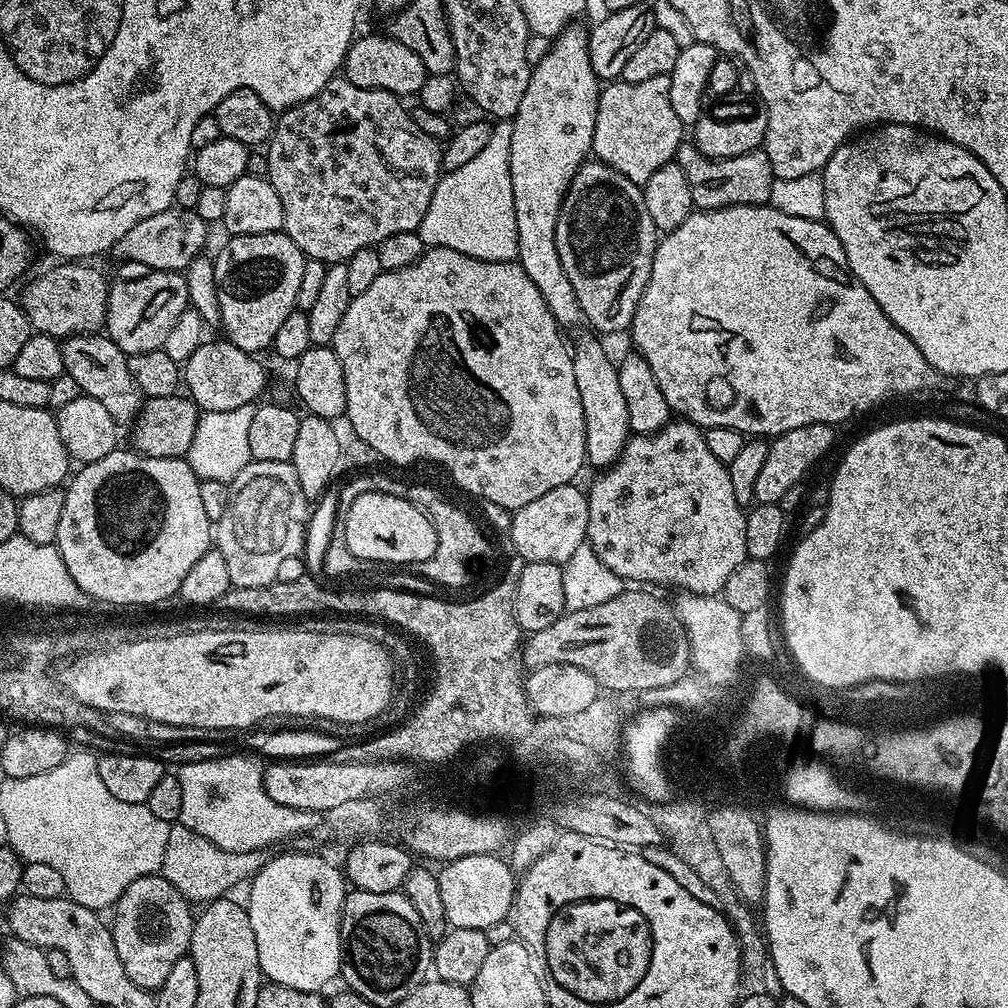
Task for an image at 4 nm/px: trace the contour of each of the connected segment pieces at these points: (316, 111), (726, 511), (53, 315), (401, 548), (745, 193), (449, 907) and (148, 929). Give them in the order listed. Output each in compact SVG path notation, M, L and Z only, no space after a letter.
M337 78L326 82L314 98L302 102L298 106L281 111L275 117L272 130L272 139L266 145L268 151L268 172L266 178L274 186L278 198L282 202L282 218L284 219L283 231L302 250L305 258L310 260L321 260L322 263L339 264L351 261L351 256L359 254L363 248L375 249L377 244L382 243L386 238L397 236L403 232L414 232L419 229L422 218L426 218L426 210L430 206L430 198L436 189L436 183L442 175L442 144L441 141L429 136L416 126L412 120L412 113L406 107L403 108L401 97L393 92L378 90L377 88L359 88L354 82L343 78Z
M683 418L673 419L662 430L652 433L651 436L629 435L628 444L622 450L619 460L616 461L611 470L604 470L599 473L600 476L593 482L592 488L587 489L588 493L588 538L587 543L592 545L594 554L614 570L621 580L631 582L637 580L637 585L652 586L648 584L669 584L681 593L692 593L698 596L716 596L723 593L726 586L726 578L738 570L742 561L748 559L746 550L746 512L734 498L734 486L730 482L728 466L718 462L714 454L710 454L710 449L706 447L706 438L698 424L691 424L689 420Z
M56 262L49 272L25 286L22 307L29 325L37 333L67 338L96 334L104 328L110 280L90 265L88 262Z
M362 494L345 520L346 544L351 554L363 562L377 560L380 564L412 564L419 566L428 560L436 549L436 528L428 515L410 500L392 494Z
M681 142L674 157L674 163L686 170L686 182L690 182L692 203L697 209L713 212L730 206L767 205L770 198L770 186L776 175L770 166L770 158L762 151L747 152L738 158L711 160L702 154L691 142Z
M499 855L467 856L447 861L439 869L442 908L453 928L489 929L498 922L508 920L514 908L517 877L512 868Z
M159 874L143 876L130 882L130 886L126 886L126 890L114 905L116 917L110 920L110 927L114 946L118 950L118 958L122 958L122 970L126 970L130 982L149 990L158 989L162 986L162 982L166 982L166 977L170 974L170 969L174 967L174 962L189 955L188 943L192 937L194 923L194 912L191 910L193 911L189 901L185 900L182 893L174 886L170 886L168 879Z

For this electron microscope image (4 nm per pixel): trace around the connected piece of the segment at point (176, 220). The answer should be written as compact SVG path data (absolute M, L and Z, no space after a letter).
M173 206L162 210L162 214L142 218L142 222L138 222L138 226L130 226L130 230L119 233L111 245L110 252L111 255L116 255L117 261L142 262L154 272L184 272L195 259L202 256L205 251L203 248L208 244L208 232L210 232L210 225L195 210L181 210Z

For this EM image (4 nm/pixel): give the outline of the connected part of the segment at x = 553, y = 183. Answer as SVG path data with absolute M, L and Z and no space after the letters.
M573 22L551 41L551 48L534 64L530 86L518 114L512 117L510 134L510 186L514 190L514 218L518 226L516 260L530 282L538 286L557 324L567 326L578 320L574 286L562 270L556 249L558 214L576 169L592 151L592 121L598 110L601 81L592 75L586 28Z

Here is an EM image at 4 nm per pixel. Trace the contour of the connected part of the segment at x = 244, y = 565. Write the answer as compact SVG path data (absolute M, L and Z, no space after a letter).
M253 460L230 481L226 514L215 521L214 548L226 558L233 588L266 587L277 581L283 559L300 556L310 513L310 497L298 484L298 474L287 460Z

